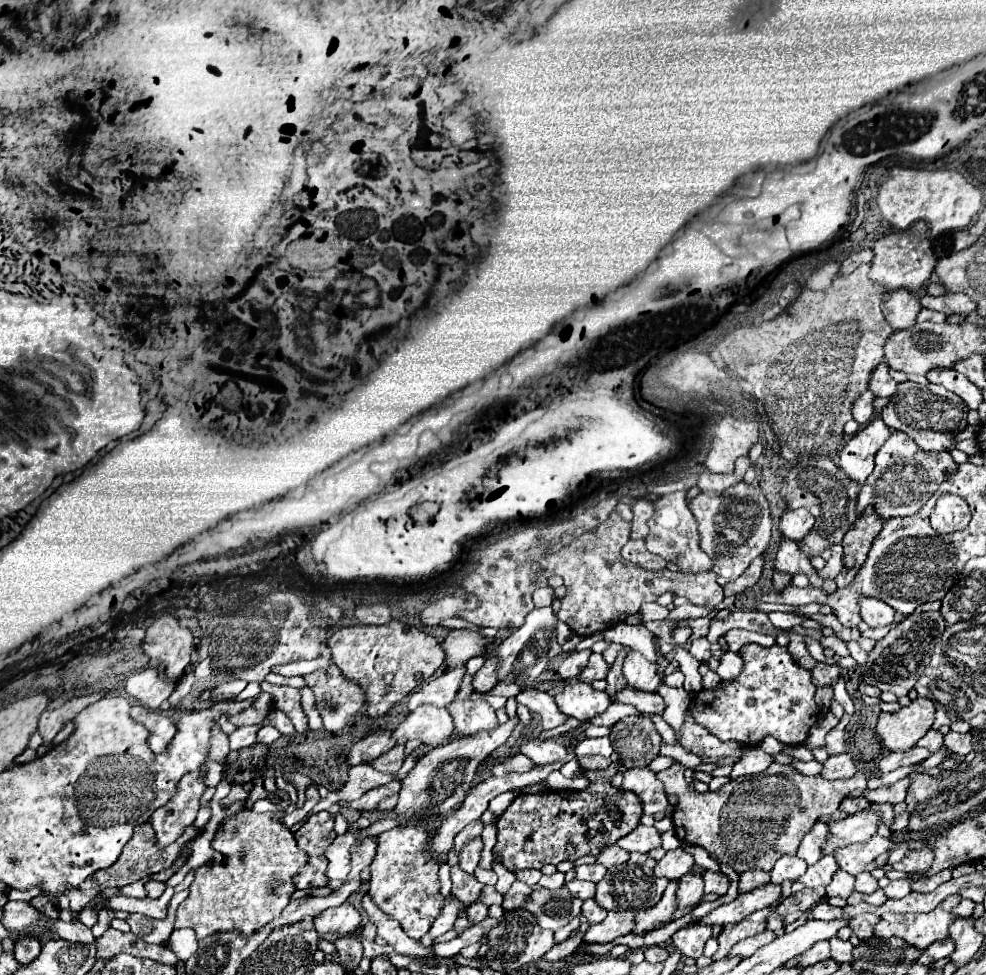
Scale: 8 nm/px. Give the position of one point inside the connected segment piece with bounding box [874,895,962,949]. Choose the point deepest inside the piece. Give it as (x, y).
(921, 929)

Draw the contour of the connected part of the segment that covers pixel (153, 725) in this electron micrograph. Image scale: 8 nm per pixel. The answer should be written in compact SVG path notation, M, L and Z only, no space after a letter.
M134 705L130 715L132 715L132 719L136 719L144 727L148 727L148 731L150 731L150 737L148 737L150 749L154 753L162 753L166 749L166 745L172 741L174 733L176 733L176 725L172 723L172 719L168 719L160 711L152 711L152 709L142 707L142 705Z

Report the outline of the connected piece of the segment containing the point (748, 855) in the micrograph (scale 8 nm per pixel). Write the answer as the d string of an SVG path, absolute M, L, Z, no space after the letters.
M674 763L670 769L658 773L658 779L664 783L666 795L676 795L678 797L678 803L674 807L674 829L676 829L678 839L682 839L688 845L700 845L708 853L714 853L720 863L728 865L738 875L744 873L744 871L748 871L748 869L754 869L754 867L760 867L764 871L772 871L774 863L782 855L796 855L796 849L798 849L802 837L812 829L812 825L818 821L818 817L832 815L834 811L838 811L840 801L848 793L852 793L852 791L856 791L857 789L862 792L863 796L869 802L889 802L895 805L905 800L907 789L910 785L910 778L907 775L889 787L870 790L867 787L868 780L862 773L856 773L850 779L834 779L834 781L830 781L830 779L822 779L820 775L806 777L806 775L798 773L792 765L772 763L760 775L748 775L744 779L732 779L730 783L726 783L724 787L720 787L718 791L698 793L698 791L694 791L692 787L686 785L684 769L686 769L684 765Z

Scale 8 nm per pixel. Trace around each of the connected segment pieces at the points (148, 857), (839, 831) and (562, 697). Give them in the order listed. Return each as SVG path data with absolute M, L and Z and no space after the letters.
M150 821L137 826L134 830L134 837L132 837L132 849L124 849L122 855L120 855L120 859L118 859L112 867L102 869L102 871L90 875L80 887L65 890L64 894L70 899L70 907L78 907L78 911L80 911L80 909L86 907L86 903L88 903L90 899L94 899L100 891L110 889L110 887L124 887L124 885L134 883L134 881L138 881L138 879L142 879L142 877L146 877L146 875L152 875L152 873L154 873L154 865L160 865L158 869L170 869L170 867L176 863L176 859L180 857L182 847L184 847L188 841L192 841L196 835L198 835L198 827L196 827L196 825L194 825L194 827L188 827L188 831L184 831L184 835L180 835L180 839L176 839L176 843L172 843L172 847L168 847L168 851L160 851L160 849L154 851L154 849L152 849L154 831L152 831Z
M858 811L842 821L830 821L828 823L828 841L822 847L824 855L832 853L838 847L868 841L876 833L878 821L880 821L880 815L876 811Z
M570 683L554 691L554 699L560 711L568 717L588 721L606 711L610 697L606 691L596 691L588 683Z

